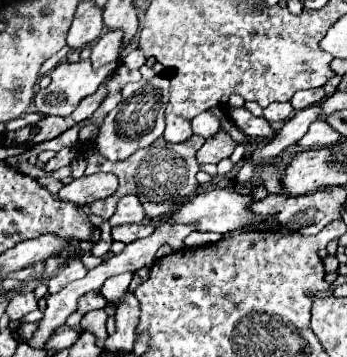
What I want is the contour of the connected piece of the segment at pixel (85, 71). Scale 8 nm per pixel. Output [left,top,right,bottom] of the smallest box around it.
[34,61,116,117]

